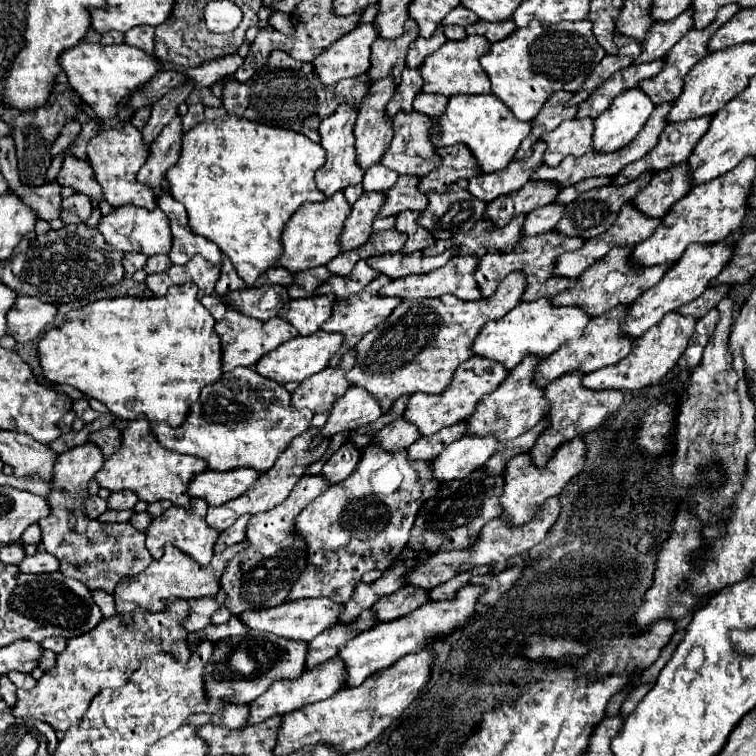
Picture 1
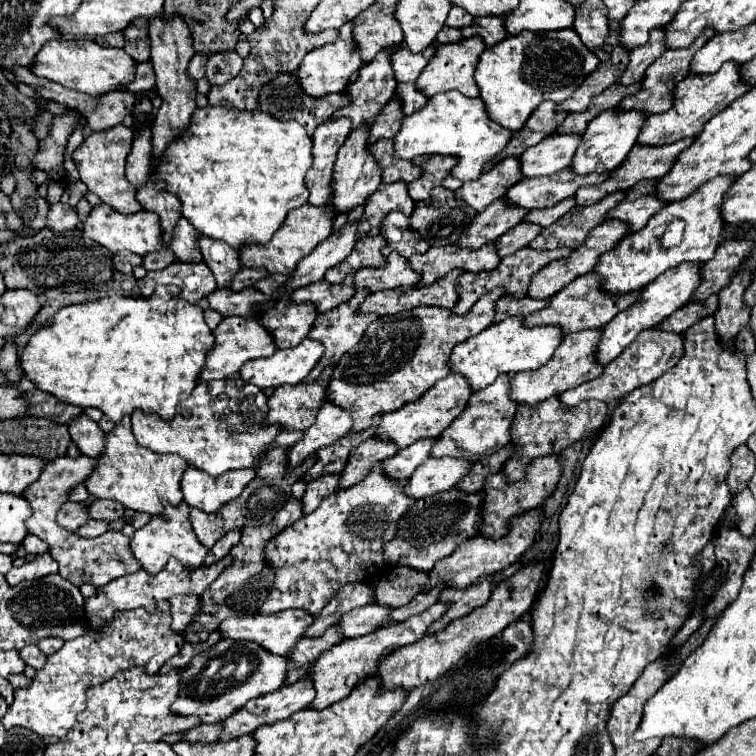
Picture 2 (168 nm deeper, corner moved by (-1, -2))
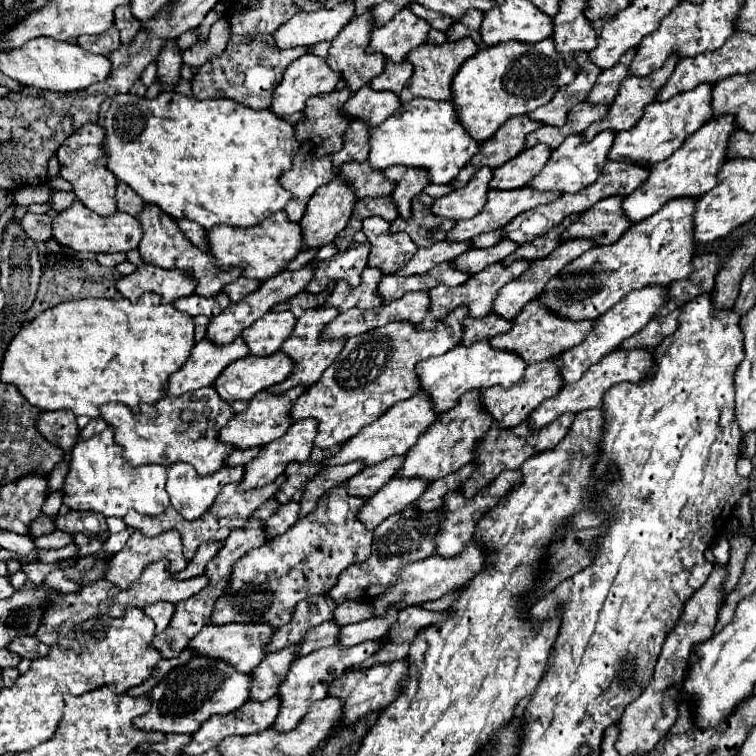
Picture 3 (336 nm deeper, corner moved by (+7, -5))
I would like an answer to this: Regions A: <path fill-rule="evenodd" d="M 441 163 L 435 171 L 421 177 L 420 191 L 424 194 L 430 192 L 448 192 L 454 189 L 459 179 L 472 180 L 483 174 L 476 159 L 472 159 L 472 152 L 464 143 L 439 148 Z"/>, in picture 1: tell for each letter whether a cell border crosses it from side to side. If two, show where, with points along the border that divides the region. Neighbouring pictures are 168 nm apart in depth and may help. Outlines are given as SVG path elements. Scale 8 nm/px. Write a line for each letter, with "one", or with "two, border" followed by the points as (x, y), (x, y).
A: one

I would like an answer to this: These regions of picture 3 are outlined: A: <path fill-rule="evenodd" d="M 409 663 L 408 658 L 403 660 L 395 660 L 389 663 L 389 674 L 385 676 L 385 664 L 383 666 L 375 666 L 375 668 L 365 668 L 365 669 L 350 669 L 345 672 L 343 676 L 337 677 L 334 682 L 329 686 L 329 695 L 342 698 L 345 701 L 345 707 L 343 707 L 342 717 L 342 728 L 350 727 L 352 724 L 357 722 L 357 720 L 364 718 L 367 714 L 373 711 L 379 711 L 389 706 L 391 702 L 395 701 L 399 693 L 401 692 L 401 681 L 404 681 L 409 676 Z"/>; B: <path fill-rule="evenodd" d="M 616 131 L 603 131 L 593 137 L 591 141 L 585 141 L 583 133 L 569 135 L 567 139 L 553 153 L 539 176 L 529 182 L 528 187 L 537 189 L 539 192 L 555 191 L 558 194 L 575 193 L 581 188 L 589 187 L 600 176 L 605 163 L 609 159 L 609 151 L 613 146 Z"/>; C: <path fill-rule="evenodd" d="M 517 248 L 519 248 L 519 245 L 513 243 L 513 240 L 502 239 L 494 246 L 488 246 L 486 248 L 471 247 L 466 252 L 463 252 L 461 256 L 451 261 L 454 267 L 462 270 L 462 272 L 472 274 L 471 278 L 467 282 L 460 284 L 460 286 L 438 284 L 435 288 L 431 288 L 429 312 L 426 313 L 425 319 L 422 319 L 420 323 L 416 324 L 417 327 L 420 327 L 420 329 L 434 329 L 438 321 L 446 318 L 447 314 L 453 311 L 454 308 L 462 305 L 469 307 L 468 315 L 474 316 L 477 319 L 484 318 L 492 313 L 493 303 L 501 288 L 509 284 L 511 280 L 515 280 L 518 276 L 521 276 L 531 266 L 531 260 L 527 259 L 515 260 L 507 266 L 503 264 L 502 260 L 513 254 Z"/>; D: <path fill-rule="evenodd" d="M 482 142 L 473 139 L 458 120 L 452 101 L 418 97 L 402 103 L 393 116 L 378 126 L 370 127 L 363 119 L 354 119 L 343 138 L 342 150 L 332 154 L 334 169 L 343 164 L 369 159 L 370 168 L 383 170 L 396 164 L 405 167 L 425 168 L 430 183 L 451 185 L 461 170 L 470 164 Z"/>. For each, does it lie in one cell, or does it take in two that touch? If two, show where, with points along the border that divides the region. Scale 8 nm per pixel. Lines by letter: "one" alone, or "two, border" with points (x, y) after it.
A: one
B: one
C: two, border (501, 261), (491, 263), (472, 274)
D: two, border (372, 127), (369, 131), (368, 158)

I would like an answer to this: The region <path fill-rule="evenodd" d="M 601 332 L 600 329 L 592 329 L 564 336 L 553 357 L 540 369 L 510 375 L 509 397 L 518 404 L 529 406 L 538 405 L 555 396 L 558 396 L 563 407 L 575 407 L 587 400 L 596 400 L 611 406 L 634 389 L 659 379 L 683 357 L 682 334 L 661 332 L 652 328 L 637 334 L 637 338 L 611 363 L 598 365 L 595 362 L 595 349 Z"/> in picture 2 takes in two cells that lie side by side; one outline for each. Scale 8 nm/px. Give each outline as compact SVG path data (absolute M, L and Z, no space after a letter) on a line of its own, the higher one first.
M656 328L647 329L637 334L637 338L630 345L627 345L625 350L615 357L611 363L604 365L601 375L575 389L564 391L558 396L559 401L563 407L569 408L587 400L596 400L610 406L614 405L627 393L632 393L634 389L648 385L648 383L663 376L666 371L677 365L677 362L683 357L683 351L682 334L661 332Z
M592 329L592 331L564 336L564 340L561 340L561 343L557 346L553 357L550 357L549 361L546 361L540 369L510 375L509 397L518 404L534 406L550 397L559 396L564 391L575 389L601 375L604 366L595 362L595 349L597 349L599 338L601 338L601 332L600 329Z

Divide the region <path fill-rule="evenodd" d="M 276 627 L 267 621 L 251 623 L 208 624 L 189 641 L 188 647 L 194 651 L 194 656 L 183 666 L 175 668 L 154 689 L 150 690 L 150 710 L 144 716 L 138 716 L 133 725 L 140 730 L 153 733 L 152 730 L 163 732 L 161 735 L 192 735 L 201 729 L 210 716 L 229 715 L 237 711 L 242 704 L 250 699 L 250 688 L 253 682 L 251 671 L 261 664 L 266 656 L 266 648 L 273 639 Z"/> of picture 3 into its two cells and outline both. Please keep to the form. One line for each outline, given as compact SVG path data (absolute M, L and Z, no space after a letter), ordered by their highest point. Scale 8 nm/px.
M267 621L251 623L228 623L228 624L208 624L200 630L196 636L189 641L188 647L194 651L194 655L204 655L212 659L223 659L225 663L233 665L239 672L251 673L257 665L261 664L266 656L266 648L269 646L270 639L273 639L276 627Z
M194 655L189 662L163 676L150 690L150 710L138 716L133 725L150 733L152 730L163 732L161 735L192 735L210 716L229 715L248 702L252 682L252 674L237 671L223 659Z

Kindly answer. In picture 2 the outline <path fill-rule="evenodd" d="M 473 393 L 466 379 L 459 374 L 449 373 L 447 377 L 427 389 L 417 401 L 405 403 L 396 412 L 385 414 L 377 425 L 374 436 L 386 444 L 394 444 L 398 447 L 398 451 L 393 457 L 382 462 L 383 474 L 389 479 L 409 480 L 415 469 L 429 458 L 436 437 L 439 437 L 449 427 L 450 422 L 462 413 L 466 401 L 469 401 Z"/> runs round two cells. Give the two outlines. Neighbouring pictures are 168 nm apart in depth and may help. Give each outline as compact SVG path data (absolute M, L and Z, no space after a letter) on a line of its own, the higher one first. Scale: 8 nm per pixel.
M449 373L447 377L440 379L433 387L427 389L427 392L421 395L417 401L405 403L396 412L385 414L377 425L374 436L386 444L394 444L398 449L409 447L420 439L436 439L449 427L450 422L453 422L454 418L462 413L466 401L469 401L473 393L473 389L470 389L466 379L459 374Z
M420 439L409 447L398 449L393 457L382 462L383 474L389 479L409 480L415 469L429 458L434 442L436 439Z

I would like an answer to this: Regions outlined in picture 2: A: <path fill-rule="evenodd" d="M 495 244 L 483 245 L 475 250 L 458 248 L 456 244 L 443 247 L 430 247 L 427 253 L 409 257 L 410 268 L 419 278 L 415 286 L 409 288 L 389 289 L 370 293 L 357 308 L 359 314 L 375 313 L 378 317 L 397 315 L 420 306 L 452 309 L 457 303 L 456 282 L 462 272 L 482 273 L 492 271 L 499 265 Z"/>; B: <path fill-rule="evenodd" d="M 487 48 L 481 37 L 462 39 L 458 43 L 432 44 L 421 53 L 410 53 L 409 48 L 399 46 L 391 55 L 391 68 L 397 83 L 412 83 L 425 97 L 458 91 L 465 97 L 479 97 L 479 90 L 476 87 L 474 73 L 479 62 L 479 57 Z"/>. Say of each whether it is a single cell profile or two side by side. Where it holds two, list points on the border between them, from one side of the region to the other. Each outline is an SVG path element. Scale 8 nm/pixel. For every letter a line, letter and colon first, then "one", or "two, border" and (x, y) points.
A: two, border (462, 271), (459, 268), (453, 268), (433, 282), (422, 286), (415, 286)
B: two, border (436, 44), (433, 54), (414, 83)

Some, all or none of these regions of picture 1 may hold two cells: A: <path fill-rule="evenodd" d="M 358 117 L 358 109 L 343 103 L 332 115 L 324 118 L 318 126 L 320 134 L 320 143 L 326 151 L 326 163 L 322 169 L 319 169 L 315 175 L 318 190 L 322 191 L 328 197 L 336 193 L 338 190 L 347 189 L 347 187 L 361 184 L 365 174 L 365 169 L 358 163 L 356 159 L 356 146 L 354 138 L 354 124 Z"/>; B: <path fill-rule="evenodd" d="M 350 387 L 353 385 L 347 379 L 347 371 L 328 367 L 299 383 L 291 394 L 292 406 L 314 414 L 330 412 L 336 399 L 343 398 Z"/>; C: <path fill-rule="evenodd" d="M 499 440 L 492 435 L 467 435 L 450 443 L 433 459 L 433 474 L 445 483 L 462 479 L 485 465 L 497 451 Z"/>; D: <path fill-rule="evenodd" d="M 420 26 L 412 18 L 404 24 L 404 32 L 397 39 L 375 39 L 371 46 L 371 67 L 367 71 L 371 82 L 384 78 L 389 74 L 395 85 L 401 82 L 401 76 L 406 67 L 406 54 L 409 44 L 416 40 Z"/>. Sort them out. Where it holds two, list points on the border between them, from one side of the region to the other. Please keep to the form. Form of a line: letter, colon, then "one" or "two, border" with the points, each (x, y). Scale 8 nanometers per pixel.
A: one
B: one
C: one
D: one

